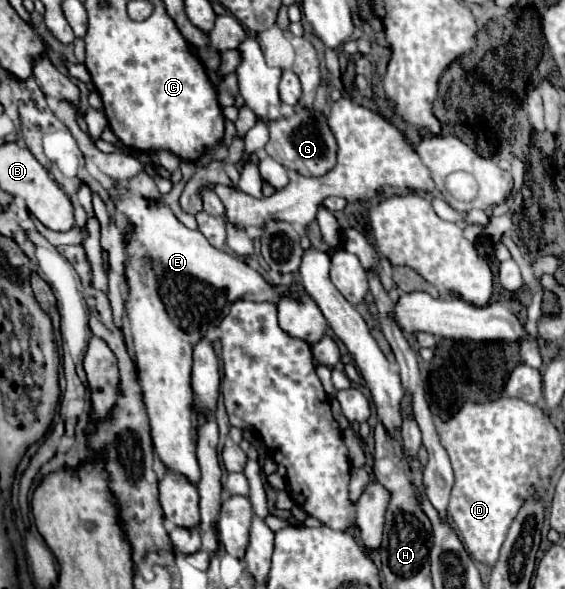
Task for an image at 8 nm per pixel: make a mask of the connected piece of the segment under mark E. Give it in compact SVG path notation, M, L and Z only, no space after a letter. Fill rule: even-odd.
M117 185L115 187L115 195L117 195L117 211L123 213L125 217L125 229L127 225L133 225L133 237L131 241L127 243L127 287L129 287L129 301L127 301L127 307L129 307L129 319L131 319L131 345L133 345L133 353L135 353L135 361L137 361L137 371L139 371L139 383L141 383L141 389L143 389L143 401L145 401L145 407L147 407L147 415L151 419L151 439L153 447L161 459L161 463L173 471L173 473L179 473L183 477L189 479L189 483L197 485L199 483L199 465L195 461L195 433L197 433L197 413L195 413L195 405L193 405L193 391L191 391L191 353L193 353L193 345L207 333L207 327L213 323L213 325L219 325L221 319L229 313L231 305L237 301L237 299L245 299L245 301L257 301L257 303L263 303L263 301L269 301L269 303L277 303L281 297L291 297L291 291L287 287L281 287L281 285L269 285L261 273L257 273L255 269L251 269L243 259L231 255L231 253L225 253L221 249L215 249L213 245L209 245L209 241L199 233L199 231L191 231L187 229L181 221L177 221L177 217L171 213L169 207L165 207L163 203L159 201L151 201L151 199L145 199L141 195L135 195L131 189L123 187L123 185Z

